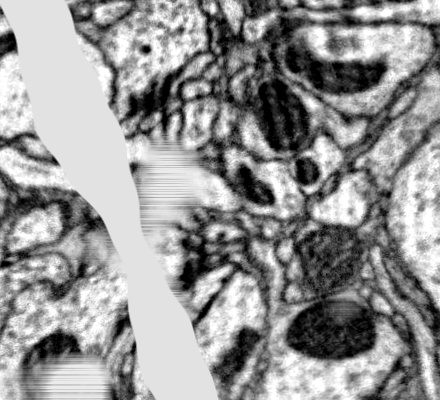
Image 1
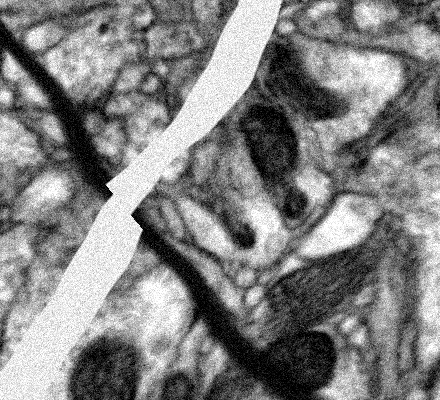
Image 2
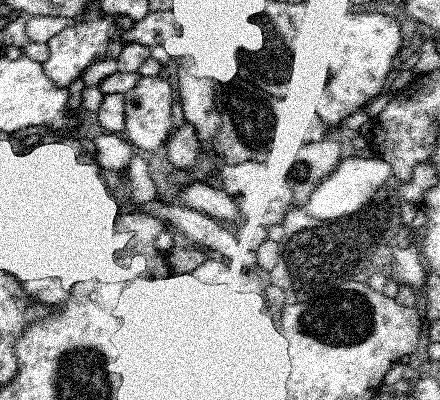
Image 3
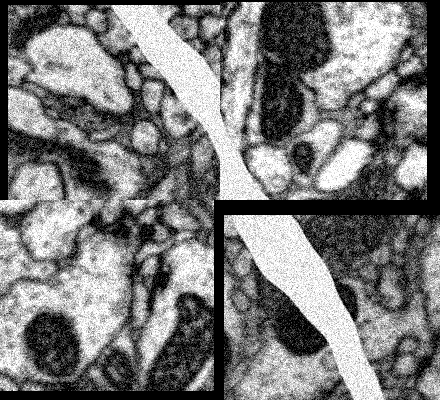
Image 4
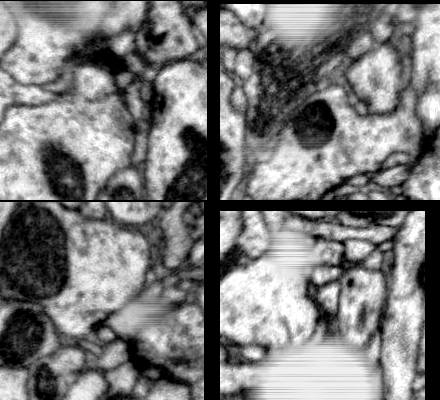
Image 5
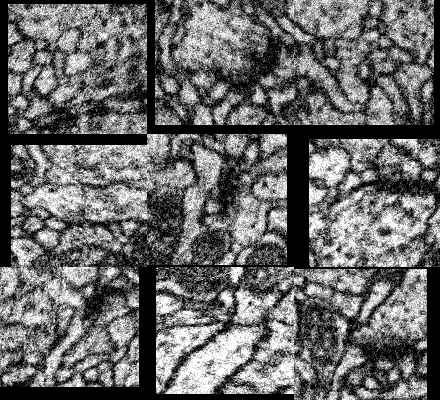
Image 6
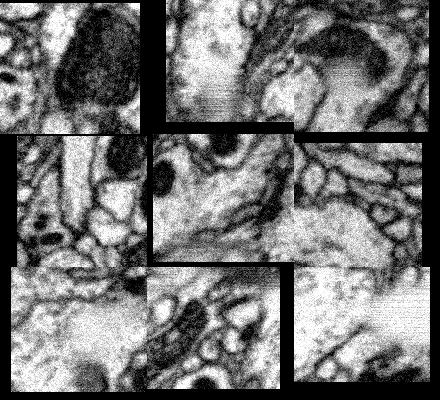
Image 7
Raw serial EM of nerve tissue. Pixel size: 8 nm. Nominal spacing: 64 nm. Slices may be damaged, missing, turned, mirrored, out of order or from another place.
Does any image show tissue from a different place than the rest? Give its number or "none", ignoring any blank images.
6

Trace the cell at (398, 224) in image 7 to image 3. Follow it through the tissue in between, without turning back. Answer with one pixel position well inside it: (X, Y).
(112, 113)

